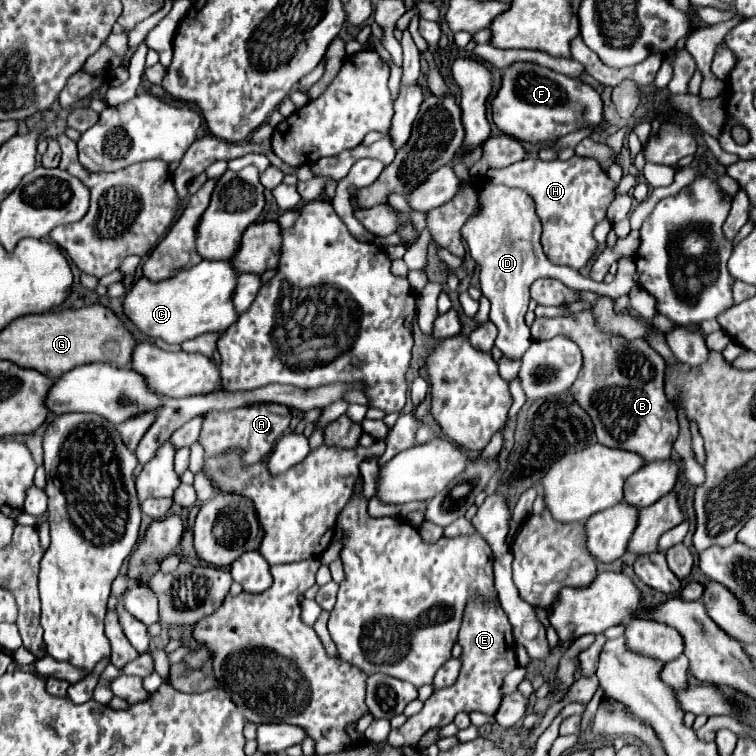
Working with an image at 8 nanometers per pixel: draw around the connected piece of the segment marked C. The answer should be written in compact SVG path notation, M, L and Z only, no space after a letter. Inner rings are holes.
M202 260L198 266L176 272L176 276L162 282L152 282L142 276L128 288L122 308L128 320L148 338L182 344L206 332L222 332L238 320L238 312L232 304L238 276L230 262L214 260Z

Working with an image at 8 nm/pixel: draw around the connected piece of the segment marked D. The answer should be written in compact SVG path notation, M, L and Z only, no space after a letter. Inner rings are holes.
M482 182L478 186L480 208L468 222L464 224L462 238L468 244L470 256L480 266L480 286L482 294L490 298L492 310L490 320L498 328L496 346L502 350L506 358L520 358L532 344L530 328L524 322L524 314L528 310L528 290L530 284L538 278L556 278L574 290L590 290L598 294L606 294L612 298L620 298L628 294L632 286L636 286L636 262L634 258L618 260L618 274L612 284L594 282L590 278L580 276L576 270L568 266L558 266L548 260L540 244L540 218L536 216L536 204L528 192L522 188L508 188L504 184L488 184Z

